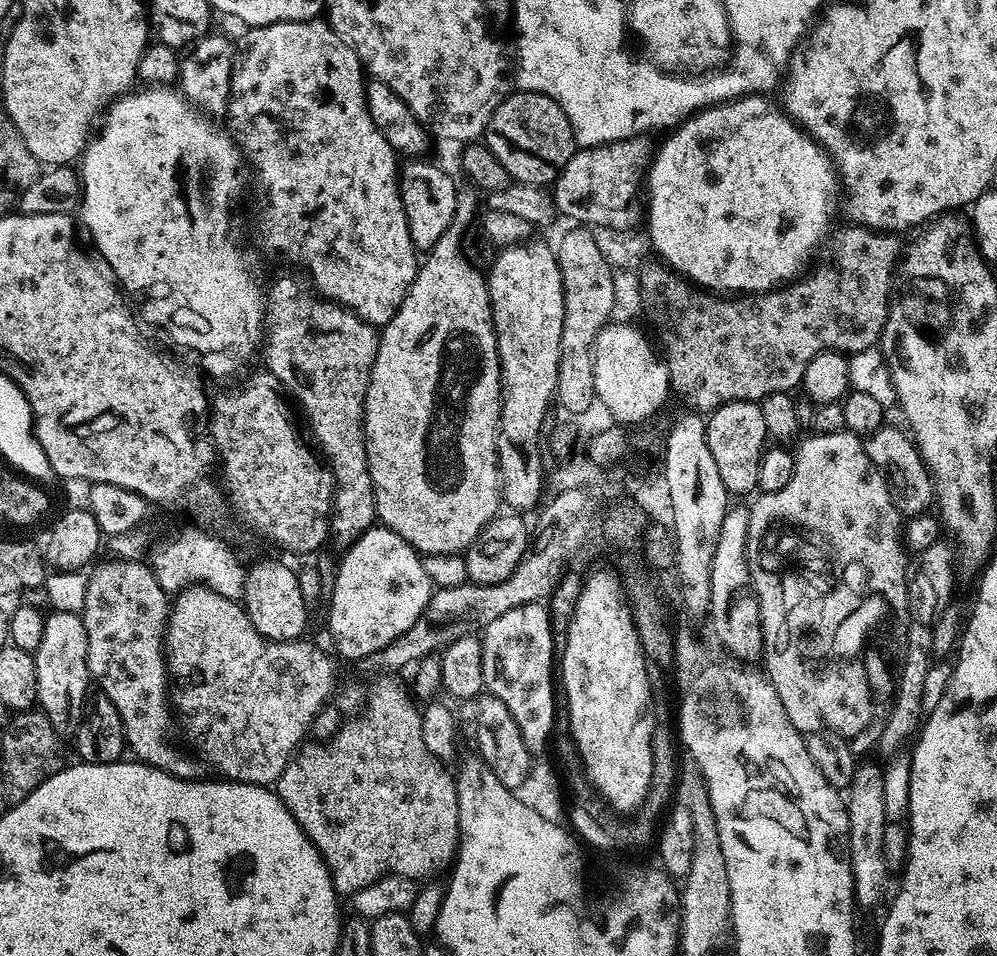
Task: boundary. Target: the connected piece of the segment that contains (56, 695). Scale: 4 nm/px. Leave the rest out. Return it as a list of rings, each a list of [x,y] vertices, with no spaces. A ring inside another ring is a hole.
[[[49,611],[44,618],[42,642],[34,655],[39,711],[50,718],[50,726],[54,726],[60,737],[75,737],[84,713],[84,702],[90,695],[85,617],[79,612]]]

